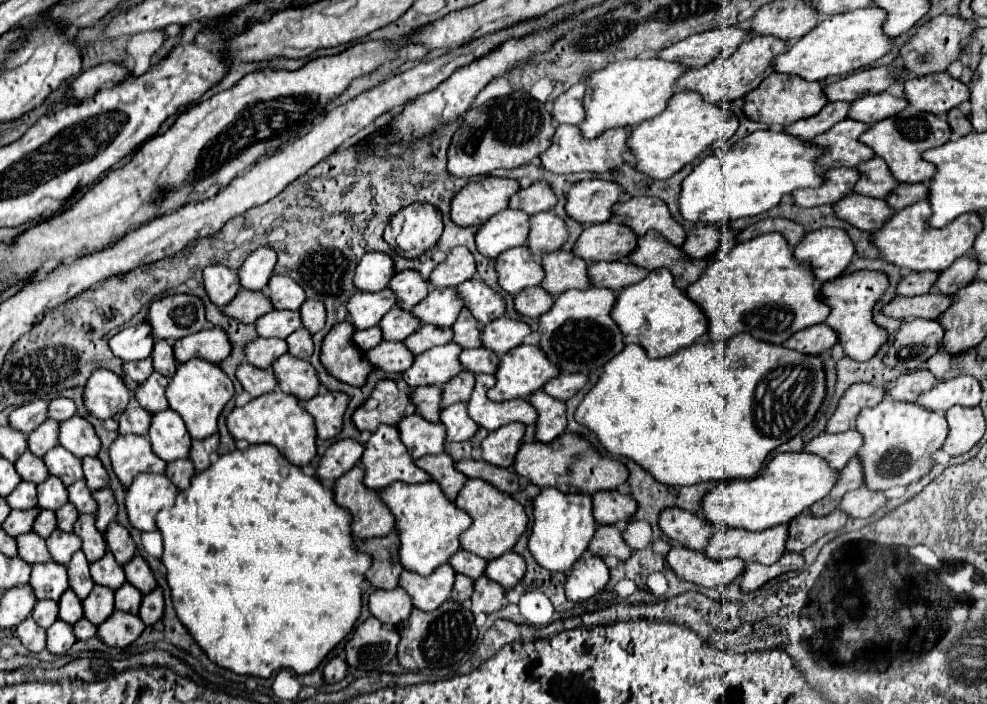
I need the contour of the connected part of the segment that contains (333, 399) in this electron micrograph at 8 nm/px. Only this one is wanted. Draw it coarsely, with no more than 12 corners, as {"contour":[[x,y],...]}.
{"contour":[[345,392],[313,396],[305,410],[317,436],[335,438],[349,406]]}

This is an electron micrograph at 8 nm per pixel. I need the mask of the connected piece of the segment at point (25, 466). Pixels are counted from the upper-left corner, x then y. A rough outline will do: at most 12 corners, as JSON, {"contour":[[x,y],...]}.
{"contour":[[29,450],[15,462],[23,480],[41,484],[49,476],[43,458]]}

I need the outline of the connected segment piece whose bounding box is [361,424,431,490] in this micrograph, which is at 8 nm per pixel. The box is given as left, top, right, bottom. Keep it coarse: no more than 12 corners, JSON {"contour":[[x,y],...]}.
{"contour":[[381,424],[365,444],[365,486],[427,482],[397,426]]}

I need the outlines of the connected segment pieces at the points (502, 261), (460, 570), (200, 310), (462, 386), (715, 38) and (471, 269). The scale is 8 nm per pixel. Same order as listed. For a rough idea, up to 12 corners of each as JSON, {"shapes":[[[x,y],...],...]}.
{"shapes":[[[525,246],[501,252],[497,272],[511,294],[541,284],[541,262]],[[459,550],[449,564],[457,574],[477,580],[487,560]],[[195,294],[149,306],[155,340],[177,342],[207,326]],[[461,370],[443,386],[441,406],[469,402],[475,374]],[[725,26],[693,34],[659,58],[689,68],[737,50],[749,32]],[[457,246],[429,276],[433,286],[459,286],[477,274],[469,248]]]}

